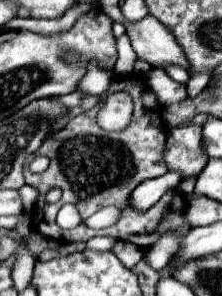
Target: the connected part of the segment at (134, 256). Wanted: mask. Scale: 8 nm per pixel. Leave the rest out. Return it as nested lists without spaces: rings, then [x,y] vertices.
[[[116,242],[116,246],[112,248],[112,252],[120,258],[120,262],[126,268],[134,268],[142,258],[144,258],[144,250],[130,244],[130,242]]]

